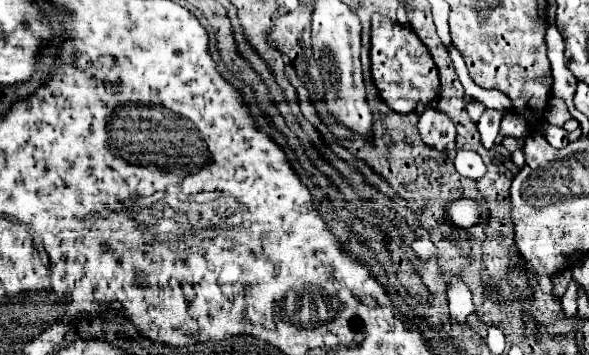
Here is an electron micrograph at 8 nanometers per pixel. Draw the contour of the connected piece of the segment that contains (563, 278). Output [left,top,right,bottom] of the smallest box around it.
[552,270,572,300]

